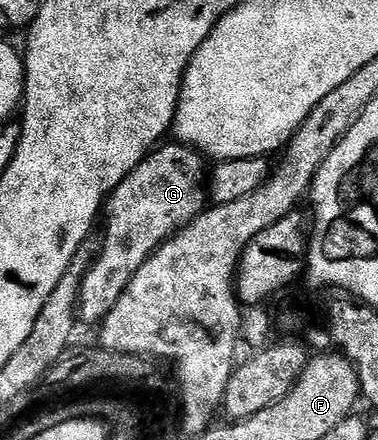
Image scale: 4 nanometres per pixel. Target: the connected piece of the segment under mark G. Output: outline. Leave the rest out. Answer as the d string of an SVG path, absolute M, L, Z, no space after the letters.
M179 143L161 144L148 154L148 158L122 183L114 192L110 194L102 210L102 225L104 221L104 246L100 249L100 254L89 264L88 272L84 275L84 282L80 288L80 303L78 306L78 317L81 322L96 321L103 322L105 315L110 312L118 303L122 291L138 275L142 263L146 263L148 257L152 257L165 245L171 237L180 229L185 229L189 223L204 212L210 201L208 191L208 179L210 176L209 166L205 158L194 149Z

